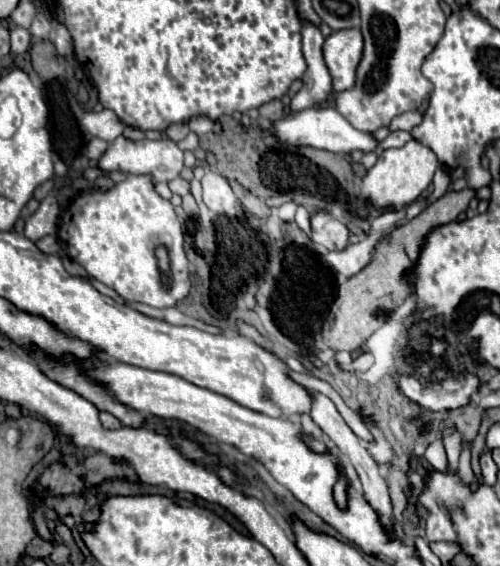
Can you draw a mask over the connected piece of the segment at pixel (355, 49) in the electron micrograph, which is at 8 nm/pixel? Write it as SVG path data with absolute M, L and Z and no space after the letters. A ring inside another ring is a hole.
M357 27L333 31L323 43L323 57L333 77L335 91L345 91L355 85L355 69L361 61L363 37Z

